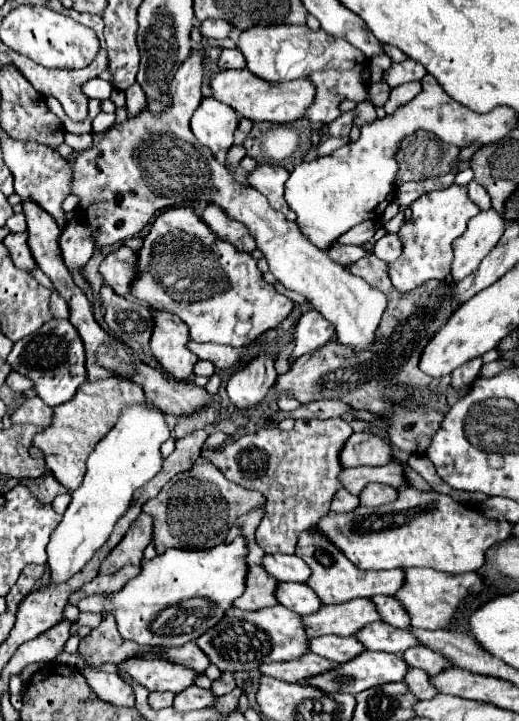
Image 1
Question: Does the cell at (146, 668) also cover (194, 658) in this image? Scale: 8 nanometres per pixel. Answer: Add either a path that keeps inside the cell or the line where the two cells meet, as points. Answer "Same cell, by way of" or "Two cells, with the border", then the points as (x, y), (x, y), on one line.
Two cells, with the border (140, 657), (145, 659), (162, 659), (172, 661), (173, 663), (179, 664), (180, 666), (190, 667), (190, 670), (197, 671), (197, 673), (201, 674)

